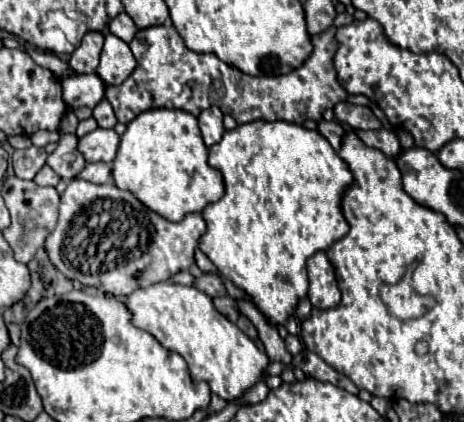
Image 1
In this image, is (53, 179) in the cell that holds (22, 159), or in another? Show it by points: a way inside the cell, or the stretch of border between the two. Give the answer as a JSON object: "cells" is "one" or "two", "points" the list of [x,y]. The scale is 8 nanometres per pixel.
{"cells":"two","points":[[33,181],[33,178],[35,178],[37,172],[39,172],[39,170],[41,170],[41,168],[43,168],[44,165],[46,165]]}

